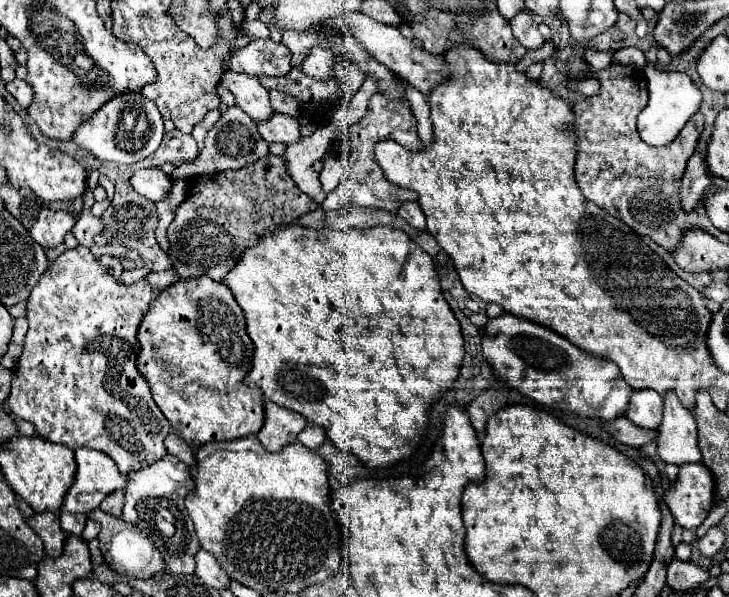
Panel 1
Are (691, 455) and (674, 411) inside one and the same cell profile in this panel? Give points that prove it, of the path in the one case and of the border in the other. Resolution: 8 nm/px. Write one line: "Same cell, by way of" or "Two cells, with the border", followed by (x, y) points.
Same cell, by way of (680, 432)

